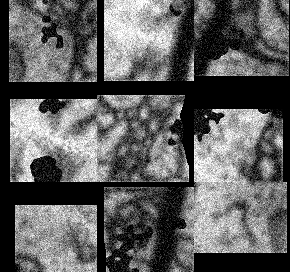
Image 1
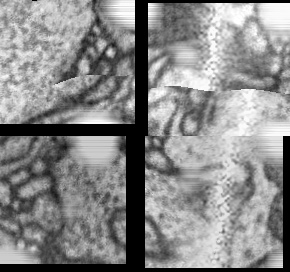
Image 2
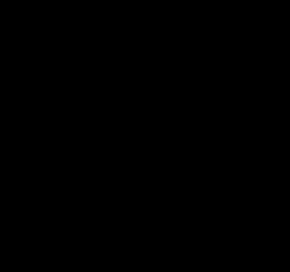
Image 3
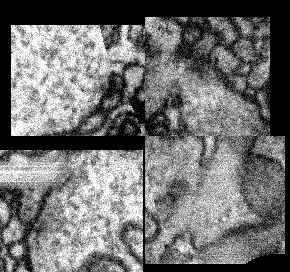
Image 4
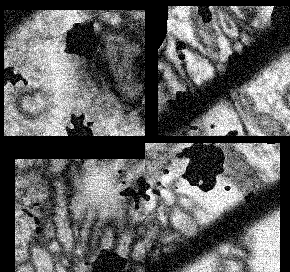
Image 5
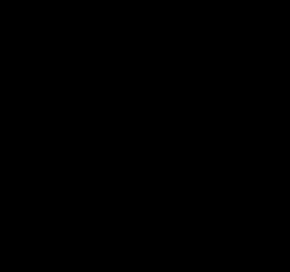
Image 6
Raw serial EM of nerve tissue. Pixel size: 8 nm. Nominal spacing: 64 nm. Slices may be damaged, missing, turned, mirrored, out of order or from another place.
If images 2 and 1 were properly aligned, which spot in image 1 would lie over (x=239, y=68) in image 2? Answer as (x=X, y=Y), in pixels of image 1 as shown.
(x=278, y=47)

